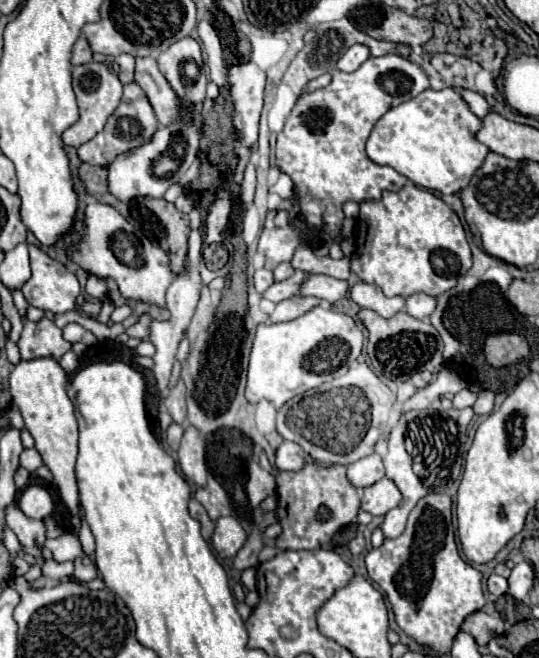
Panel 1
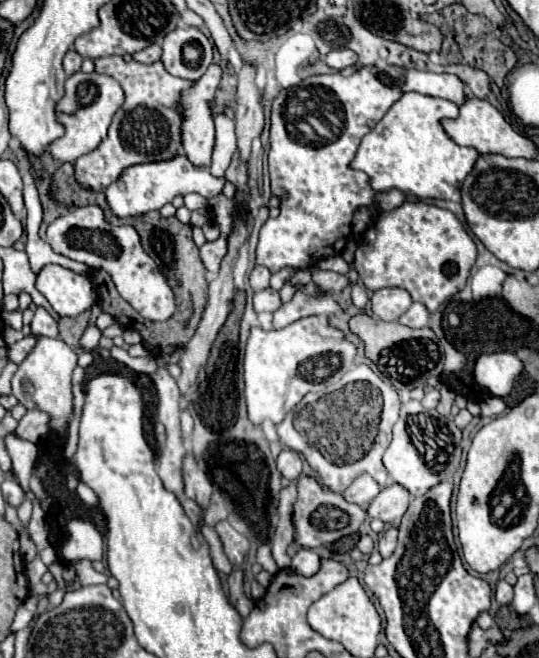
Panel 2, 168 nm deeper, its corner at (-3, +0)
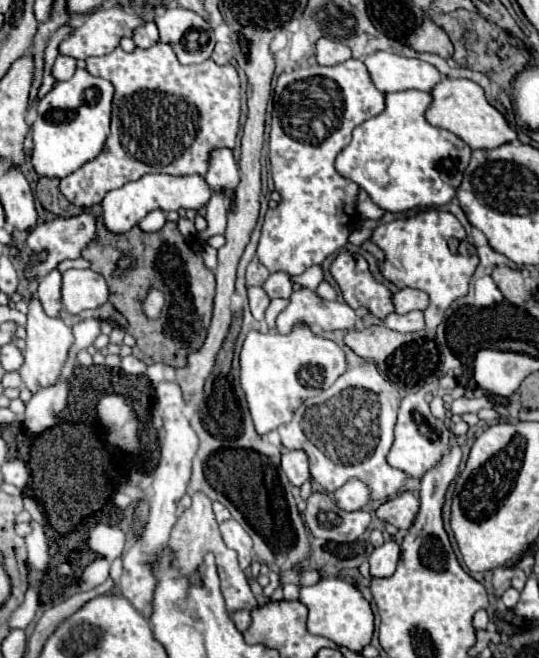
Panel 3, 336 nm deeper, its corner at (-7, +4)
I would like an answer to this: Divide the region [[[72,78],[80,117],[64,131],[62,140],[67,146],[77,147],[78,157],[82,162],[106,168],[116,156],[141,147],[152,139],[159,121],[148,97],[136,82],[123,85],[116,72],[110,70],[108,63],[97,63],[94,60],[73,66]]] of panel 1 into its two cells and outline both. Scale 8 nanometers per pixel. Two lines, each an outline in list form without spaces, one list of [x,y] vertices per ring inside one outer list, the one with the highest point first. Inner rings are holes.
[[[88,62],[84,65],[73,66],[72,68],[72,86],[78,108],[80,109],[80,117],[74,125],[64,131],[62,140],[65,145],[80,147],[80,145],[90,141],[107,123],[113,111],[118,107],[123,95],[123,84],[118,79],[116,72],[110,70],[108,63]]]
[[[136,82],[123,85],[123,95],[118,107],[107,119],[107,123],[104,124],[99,133],[77,148],[78,157],[86,164],[106,168],[107,165],[112,163],[112,160],[116,159],[116,156],[130,151],[130,149],[141,147],[152,139],[158,126],[159,121],[157,121],[154,110],[152,110],[143,89]]]

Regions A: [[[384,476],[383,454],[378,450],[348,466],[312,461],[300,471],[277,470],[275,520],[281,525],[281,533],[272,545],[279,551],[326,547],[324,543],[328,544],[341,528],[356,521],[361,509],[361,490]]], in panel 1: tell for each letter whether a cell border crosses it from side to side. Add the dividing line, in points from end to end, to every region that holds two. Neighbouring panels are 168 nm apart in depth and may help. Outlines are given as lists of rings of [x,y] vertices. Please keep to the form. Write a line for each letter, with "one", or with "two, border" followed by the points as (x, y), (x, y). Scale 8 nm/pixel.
A: two, border (347, 466), (347, 478), (360, 490)

